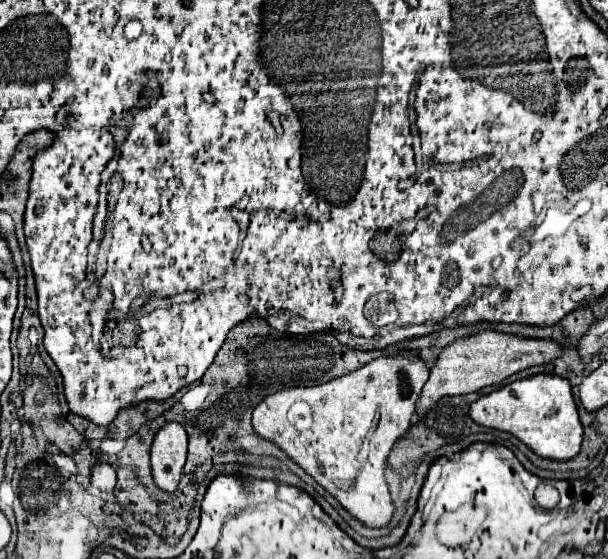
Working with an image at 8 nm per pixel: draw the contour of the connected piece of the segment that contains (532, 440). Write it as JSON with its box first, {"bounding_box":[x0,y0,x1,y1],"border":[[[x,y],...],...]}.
{"bounding_box":[470,373,582,461],"border":[[[538,373],[482,395],[470,405],[470,417],[478,425],[512,433],[546,459],[568,461],[580,451],[582,423],[578,419],[572,387],[568,379],[552,373]]]}

